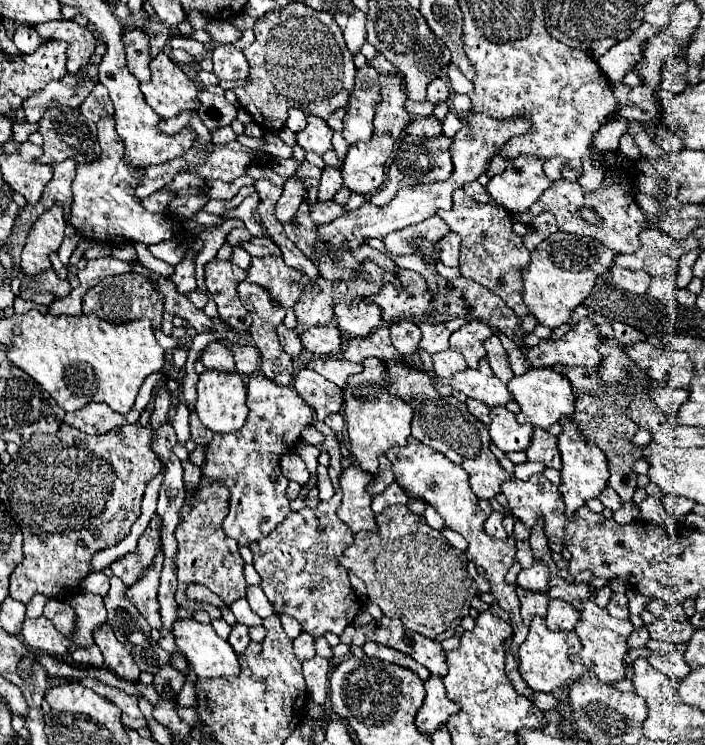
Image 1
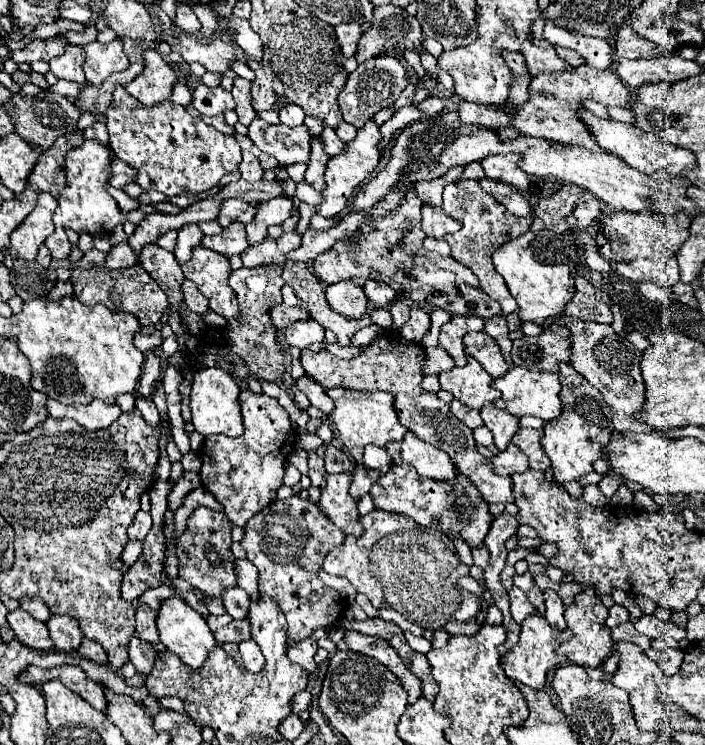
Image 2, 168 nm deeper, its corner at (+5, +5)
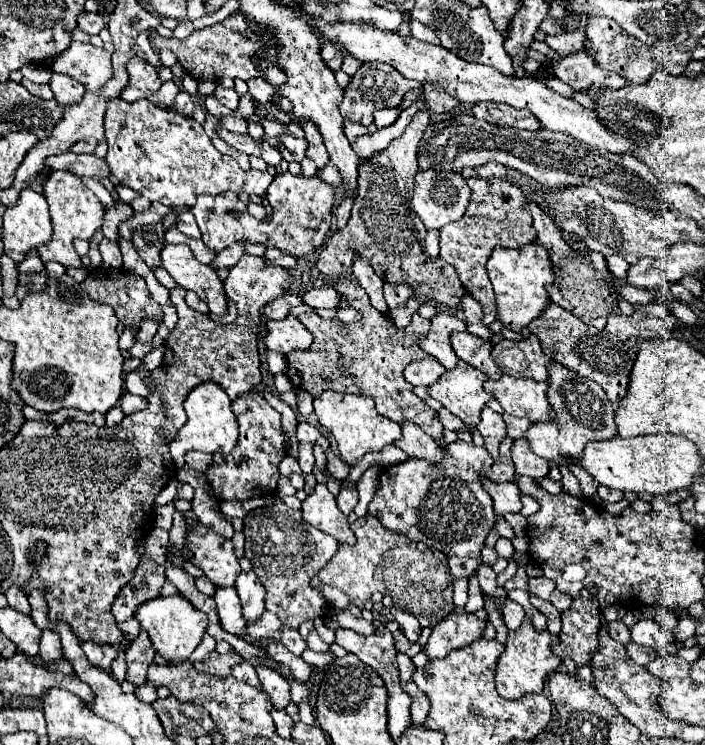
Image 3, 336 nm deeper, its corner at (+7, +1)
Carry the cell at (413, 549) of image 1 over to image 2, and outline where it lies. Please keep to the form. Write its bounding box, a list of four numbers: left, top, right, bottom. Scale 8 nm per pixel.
[322,509,480,629]

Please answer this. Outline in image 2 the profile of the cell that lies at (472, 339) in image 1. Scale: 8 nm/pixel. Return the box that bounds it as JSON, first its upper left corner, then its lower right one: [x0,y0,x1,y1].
[438,315,484,367]

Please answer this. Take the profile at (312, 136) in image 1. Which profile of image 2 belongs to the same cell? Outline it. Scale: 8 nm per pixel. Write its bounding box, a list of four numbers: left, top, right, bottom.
[248,117,312,165]

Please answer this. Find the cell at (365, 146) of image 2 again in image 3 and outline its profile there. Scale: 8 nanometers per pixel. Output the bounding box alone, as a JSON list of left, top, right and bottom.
[192,173,334,259]

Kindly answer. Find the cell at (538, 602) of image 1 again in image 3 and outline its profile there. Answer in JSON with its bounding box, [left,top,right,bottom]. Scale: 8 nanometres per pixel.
[500,599,524,629]

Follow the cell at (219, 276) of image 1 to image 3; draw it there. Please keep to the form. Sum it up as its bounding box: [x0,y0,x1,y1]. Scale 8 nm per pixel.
[160,245,226,315]

